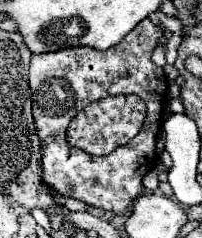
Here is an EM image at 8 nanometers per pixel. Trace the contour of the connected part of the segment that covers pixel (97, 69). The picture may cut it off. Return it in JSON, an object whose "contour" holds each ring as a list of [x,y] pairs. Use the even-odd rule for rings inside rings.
{"contour":[[[148,18],[142,20],[124,40],[108,50],[96,50],[90,46],[62,48],[56,52],[32,54],[30,64],[30,90],[34,98],[34,120],[36,130],[42,140],[42,170],[44,182],[62,196],[82,200],[90,206],[98,206],[116,216],[124,216],[138,196],[144,194],[142,178],[156,168],[160,158],[156,152],[156,142],[162,130],[166,100],[168,100],[168,78],[160,66],[156,66],[150,56],[156,42],[164,36],[156,24]],[[116,94],[136,94],[146,104],[156,104],[156,110],[146,116],[146,122],[138,136],[128,142],[128,148],[118,148],[108,156],[90,158],[90,154],[71,147],[66,140],[66,131],[76,112],[86,108],[94,100]]]}

